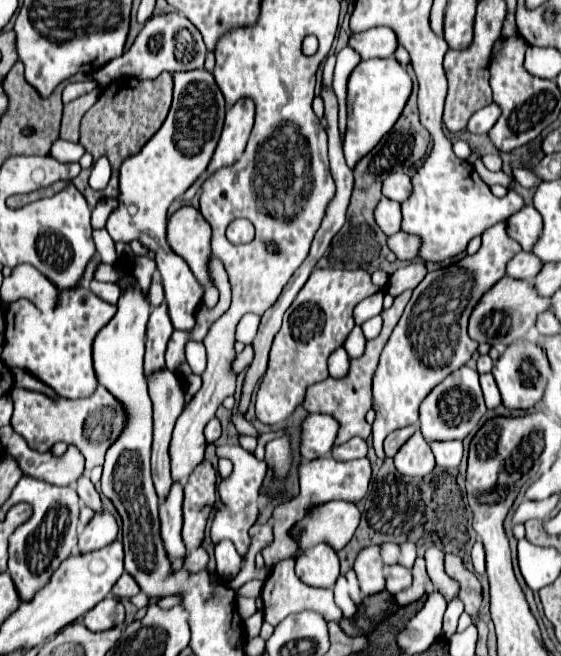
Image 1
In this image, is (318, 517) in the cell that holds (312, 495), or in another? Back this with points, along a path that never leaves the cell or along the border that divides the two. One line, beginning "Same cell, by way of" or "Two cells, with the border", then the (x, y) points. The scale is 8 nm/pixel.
Two cells, with the border (292, 537), (290, 531), (295, 527), (295, 524), (306, 518), (313, 508), (339, 500), (356, 503)

